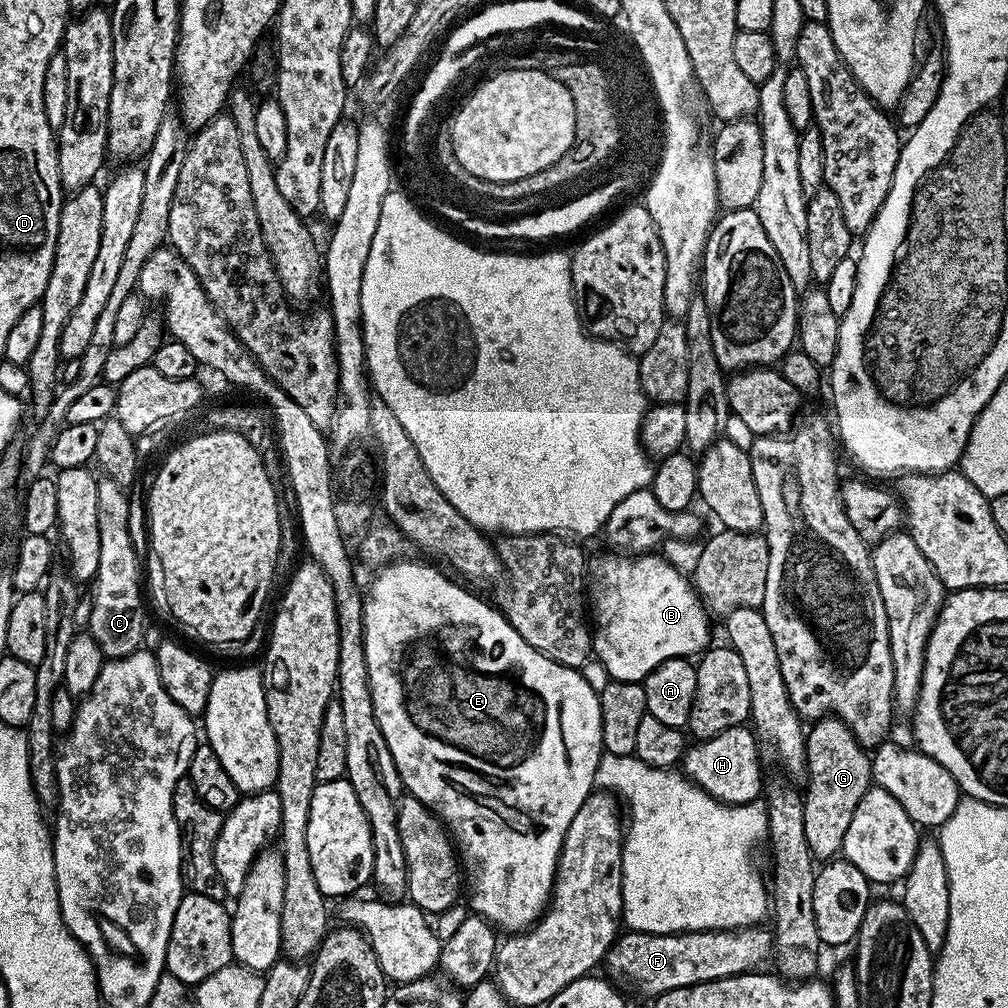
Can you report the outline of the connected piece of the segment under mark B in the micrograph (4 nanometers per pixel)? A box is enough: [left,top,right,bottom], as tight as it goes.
[586,554,710,682]

